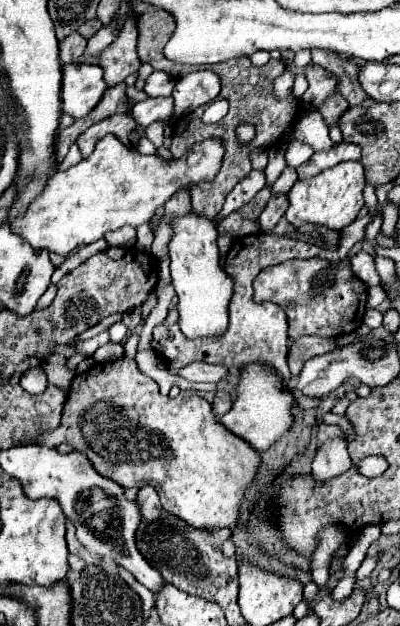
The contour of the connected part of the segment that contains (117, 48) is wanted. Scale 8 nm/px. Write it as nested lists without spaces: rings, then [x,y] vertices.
[[[129,16],[115,42],[107,46],[107,50],[103,50],[99,58],[81,58],[81,60],[99,64],[105,70],[103,78],[107,86],[117,86],[119,82],[123,82],[129,74],[137,72],[141,66],[137,56],[137,20]]]

